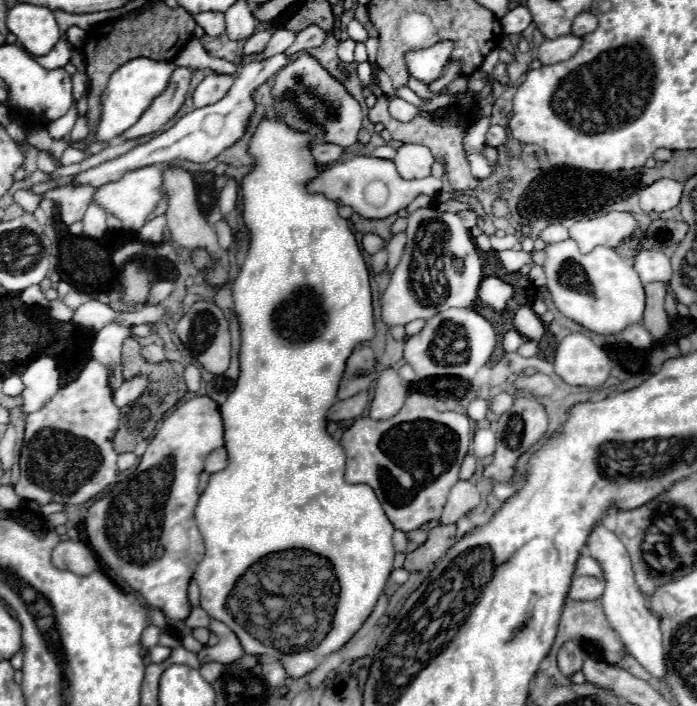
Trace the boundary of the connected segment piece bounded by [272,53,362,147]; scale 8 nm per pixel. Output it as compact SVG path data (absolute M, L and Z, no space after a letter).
M308 53L298 55L288 65L284 65L274 75L272 95L276 99L286 99L288 95L292 95L296 107L300 109L300 115L304 119L324 127L324 141L326 143L334 143L340 147L348 147L348 145L356 143L356 135L358 135L360 123L362 123L360 103L312 55L308 55Z

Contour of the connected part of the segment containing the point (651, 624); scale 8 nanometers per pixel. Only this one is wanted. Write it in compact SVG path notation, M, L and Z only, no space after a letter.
M598 523L592 529L592 535L588 537L584 553L594 557L594 559L598 559L600 565L602 565L604 579L606 579L606 591L602 595L602 607L604 607L604 613L606 613L610 625L618 633L626 653L630 653L648 673L652 673L654 677L662 679L664 673L666 673L666 667L664 667L662 635L660 635L658 619L648 609L646 597L642 595L642 591L634 583L632 563L630 563L630 557L628 557L624 545L620 543L620 539L612 531L608 531L602 523Z

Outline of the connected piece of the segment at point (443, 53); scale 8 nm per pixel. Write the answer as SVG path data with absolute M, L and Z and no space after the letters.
M450 41L436 43L434 47L408 53L406 63L408 63L410 75L420 79L420 81L426 81L426 83L436 81L438 77L442 77L444 65L448 63L450 53L452 53L452 43Z

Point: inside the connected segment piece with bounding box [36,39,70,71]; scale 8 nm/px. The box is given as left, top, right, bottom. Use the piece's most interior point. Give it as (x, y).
(60, 55)

